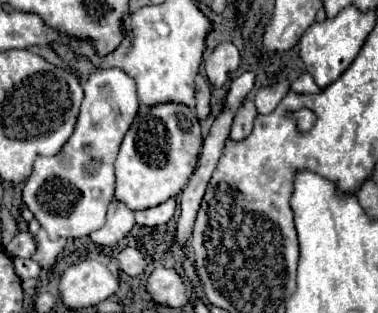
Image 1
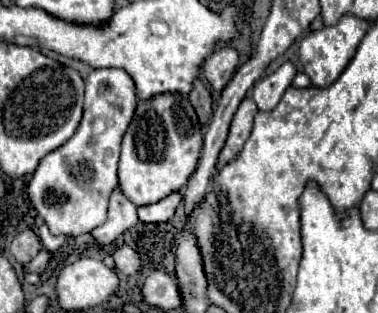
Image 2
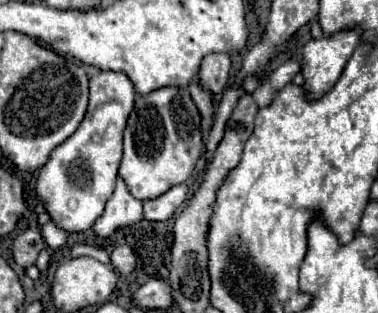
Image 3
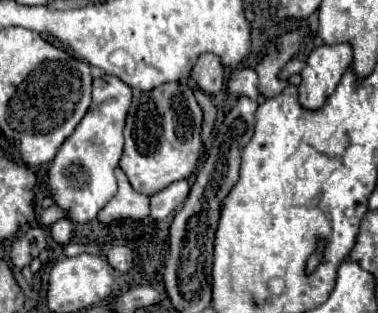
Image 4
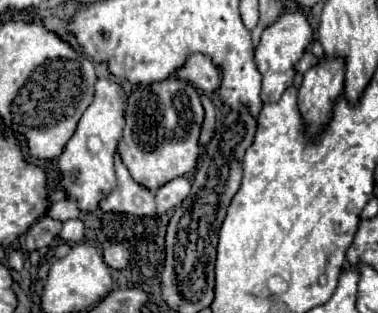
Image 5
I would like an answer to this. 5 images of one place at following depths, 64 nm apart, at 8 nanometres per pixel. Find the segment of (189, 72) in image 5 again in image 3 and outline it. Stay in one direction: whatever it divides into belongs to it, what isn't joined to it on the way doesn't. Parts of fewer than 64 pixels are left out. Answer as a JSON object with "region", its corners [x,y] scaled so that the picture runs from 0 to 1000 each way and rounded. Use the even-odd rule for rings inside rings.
{"region":[[[550,173],[540,192],[534,192],[534,211],[529,211],[529,262],[545,288],[556,294],[587,294],[603,268],[603,249],[608,249],[608,217],[614,217],[614,185],[608,173]]]}

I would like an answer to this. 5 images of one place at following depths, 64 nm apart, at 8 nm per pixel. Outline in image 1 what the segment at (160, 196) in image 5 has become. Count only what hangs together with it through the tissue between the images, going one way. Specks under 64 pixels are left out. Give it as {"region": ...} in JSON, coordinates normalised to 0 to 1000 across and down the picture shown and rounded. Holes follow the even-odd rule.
{"region":[[[444,639],[434,652],[418,652],[413,665],[392,665],[392,671],[370,671],[360,677],[360,722],[386,728],[386,722],[423,722],[439,716],[455,690],[460,690],[460,665],[466,665],[466,639]]]}

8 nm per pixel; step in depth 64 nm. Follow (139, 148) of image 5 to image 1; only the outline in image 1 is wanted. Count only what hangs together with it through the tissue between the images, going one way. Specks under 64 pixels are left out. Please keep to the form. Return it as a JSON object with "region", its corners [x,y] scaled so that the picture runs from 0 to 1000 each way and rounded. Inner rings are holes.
{"region":[[[423,332],[423,339],[370,339],[360,383],[349,390],[339,435],[328,435],[328,454],[317,466],[312,505],[302,518],[307,543],[307,639],[333,652],[344,671],[386,671],[402,658],[418,658],[439,645],[444,633],[481,613],[497,569],[508,562],[519,537],[524,492],[534,479],[534,428],[519,364],[487,339],[487,332]]]}

